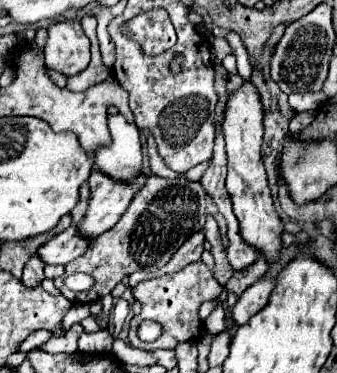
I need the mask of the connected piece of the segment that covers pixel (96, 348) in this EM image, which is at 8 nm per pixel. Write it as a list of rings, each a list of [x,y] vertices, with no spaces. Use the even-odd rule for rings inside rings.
[[[97,330],[93,334],[81,334],[79,352],[83,354],[107,354],[113,346],[113,336],[107,330]]]

